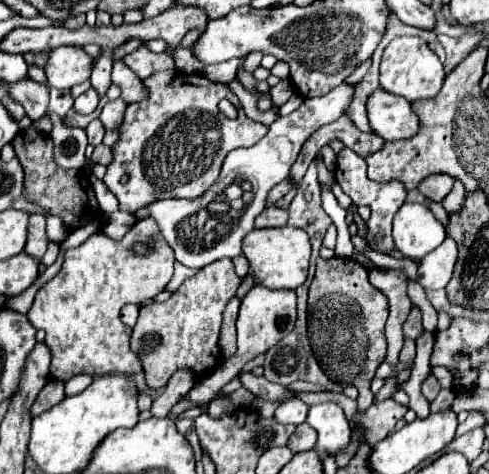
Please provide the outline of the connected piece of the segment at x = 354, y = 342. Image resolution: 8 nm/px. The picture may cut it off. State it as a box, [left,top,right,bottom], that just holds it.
[307,259,387,413]

